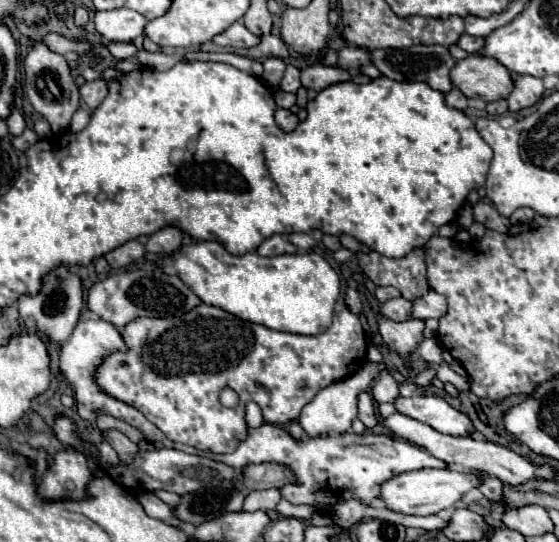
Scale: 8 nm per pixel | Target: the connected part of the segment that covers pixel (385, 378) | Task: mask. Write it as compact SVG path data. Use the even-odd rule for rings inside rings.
M380 373L380 377L376 379L376 385L372 389L372 397L378 403L394 403L394 399L398 397L398 383L392 379L390 373Z

